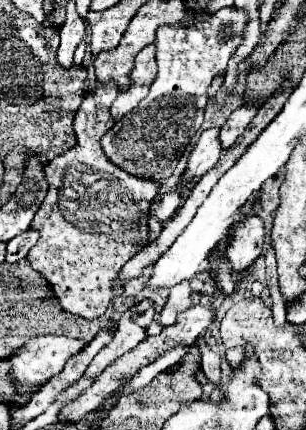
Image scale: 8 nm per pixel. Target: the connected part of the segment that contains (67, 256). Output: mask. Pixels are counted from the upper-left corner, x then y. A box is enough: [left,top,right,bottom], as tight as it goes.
[27,67,159,319]

